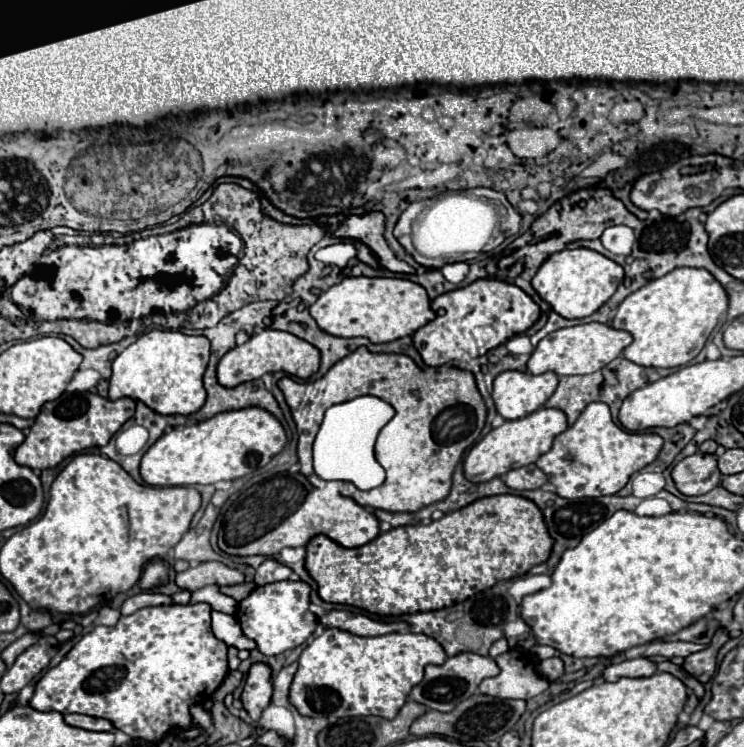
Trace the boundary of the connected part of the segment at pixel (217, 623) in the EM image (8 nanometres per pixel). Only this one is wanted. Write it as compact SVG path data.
M213 611L211 613L213 617L213 635L217 639L221 639L223 643L227 643L229 647L235 647L235 649L255 649L255 643L243 635L237 619L233 615L227 615L227 613L219 613L219 611Z

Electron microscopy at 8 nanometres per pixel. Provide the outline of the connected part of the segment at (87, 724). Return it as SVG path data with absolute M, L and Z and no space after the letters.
M63 715L67 725L75 725L87 731L113 731L113 723L107 719L97 719L89 715Z

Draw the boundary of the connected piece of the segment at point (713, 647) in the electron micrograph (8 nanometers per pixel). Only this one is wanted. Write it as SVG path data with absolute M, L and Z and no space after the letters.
M717 631L713 643L711 643L707 649L703 649L703 651L699 651L699 653L693 653L693 655L689 655L689 657L685 659L683 669L685 669L689 675L693 675L697 681L707 683L707 681L713 677L713 673L715 673L715 655L717 655L719 647L721 647L725 641L727 641L727 633L725 633L725 631Z

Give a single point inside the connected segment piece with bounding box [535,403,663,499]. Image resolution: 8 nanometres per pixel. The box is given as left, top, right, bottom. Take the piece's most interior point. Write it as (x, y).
(594, 457)

